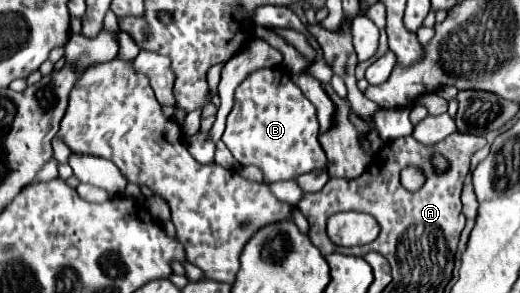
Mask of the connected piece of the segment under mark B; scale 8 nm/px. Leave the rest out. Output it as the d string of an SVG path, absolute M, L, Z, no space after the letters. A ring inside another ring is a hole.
M263 68L249 74L235 90L235 104L227 116L223 134L225 146L241 166L257 166L263 172L263 182L273 184L279 180L295 180L317 168L325 168L325 152L317 140L319 122L315 106L291 82L283 70Z

